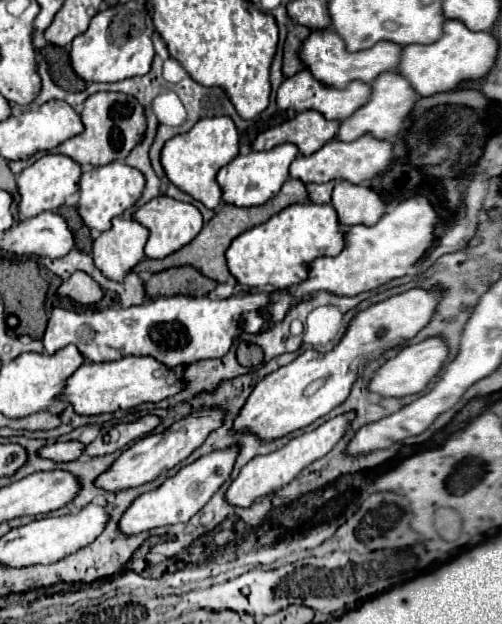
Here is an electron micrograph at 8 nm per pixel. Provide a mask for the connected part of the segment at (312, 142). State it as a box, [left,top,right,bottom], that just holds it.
[252,110,340,156]

